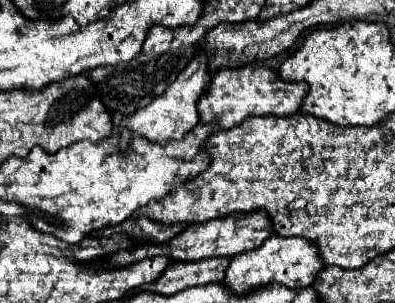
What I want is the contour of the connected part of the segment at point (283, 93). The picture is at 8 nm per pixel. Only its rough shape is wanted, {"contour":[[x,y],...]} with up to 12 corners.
{"contour":[[266,66],[218,70],[198,100],[200,124],[290,116],[306,82]]}

